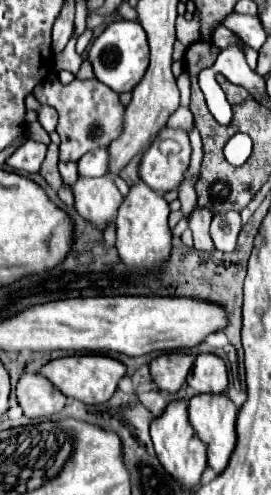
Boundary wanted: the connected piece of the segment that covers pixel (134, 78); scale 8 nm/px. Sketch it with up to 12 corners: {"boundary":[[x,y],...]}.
{"boundary":[[111,22],[89,60],[99,82],[131,92],[149,66],[145,30]]}

